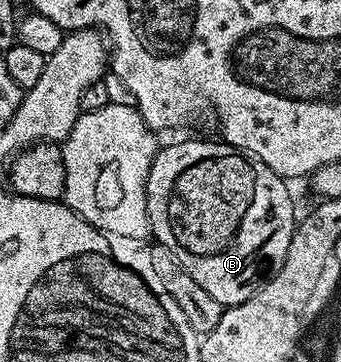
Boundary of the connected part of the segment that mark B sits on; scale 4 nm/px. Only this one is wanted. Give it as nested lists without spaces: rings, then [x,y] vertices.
[[[186,139],[183,143],[170,143],[161,148],[152,161],[152,169],[146,178],[146,208],[150,218],[150,230],[153,238],[166,246],[176,257],[178,264],[197,281],[206,292],[212,293],[216,301],[220,301],[223,308],[235,307],[252,293],[256,293],[268,282],[275,273],[284,265],[284,257],[288,257],[288,245],[292,245],[292,237],[296,226],[296,215],[294,219],[294,199],[290,196],[287,180],[282,179],[268,165],[264,165],[260,160],[255,159],[245,153],[235,153],[233,150],[226,149],[223,155],[214,155],[214,147],[210,143],[194,143]]]

